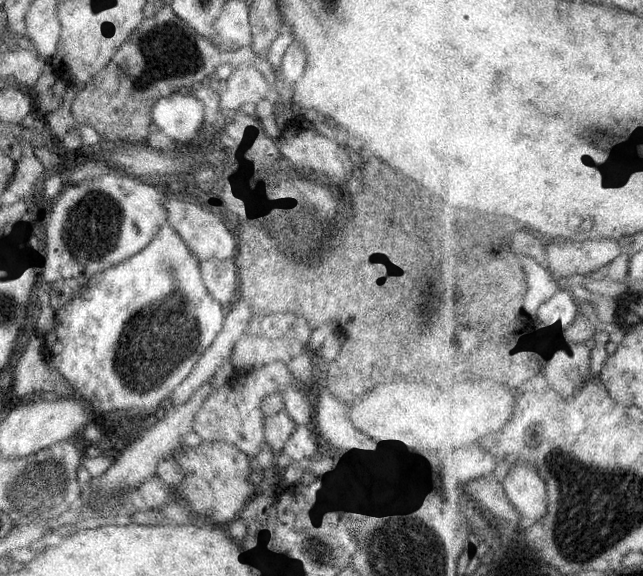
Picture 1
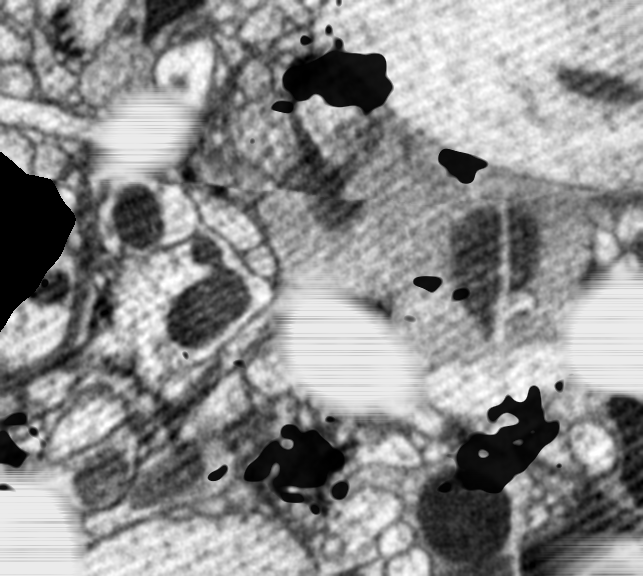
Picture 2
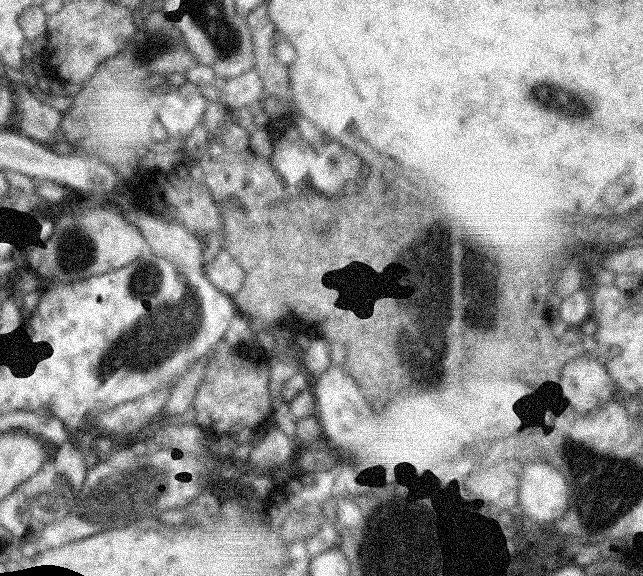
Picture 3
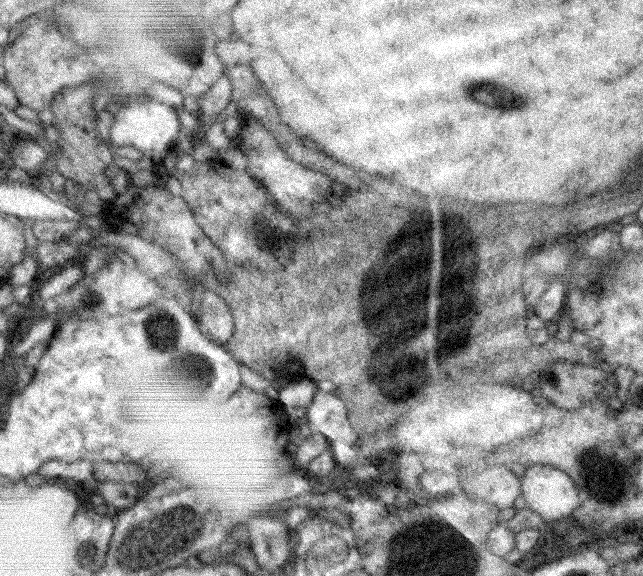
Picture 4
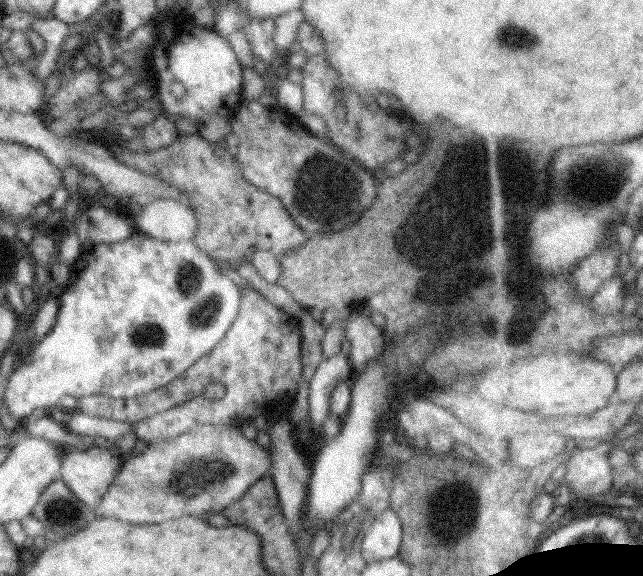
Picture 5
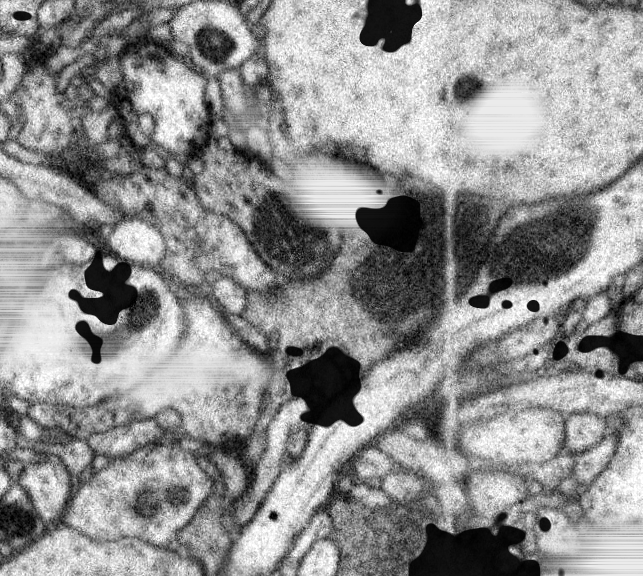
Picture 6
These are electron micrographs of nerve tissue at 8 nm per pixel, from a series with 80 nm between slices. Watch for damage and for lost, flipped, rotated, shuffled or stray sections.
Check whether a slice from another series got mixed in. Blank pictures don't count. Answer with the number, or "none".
none

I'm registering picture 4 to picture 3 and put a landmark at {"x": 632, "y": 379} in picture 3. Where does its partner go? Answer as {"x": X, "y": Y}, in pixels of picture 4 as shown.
{"x": 610, "y": 368}

